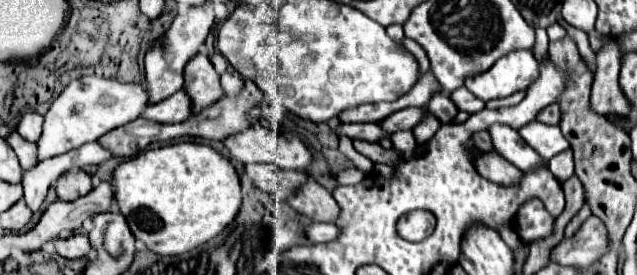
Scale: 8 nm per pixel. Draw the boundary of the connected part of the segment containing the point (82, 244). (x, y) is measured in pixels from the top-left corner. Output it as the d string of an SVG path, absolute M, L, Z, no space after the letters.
M72 234L68 238L58 238L54 240L56 252L64 258L90 258L92 256L92 244L88 240L88 236L82 234Z

